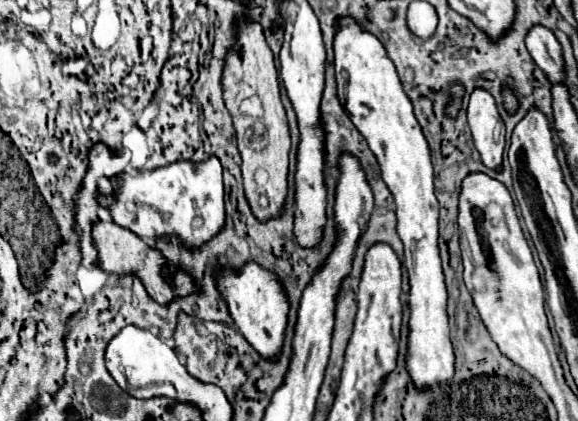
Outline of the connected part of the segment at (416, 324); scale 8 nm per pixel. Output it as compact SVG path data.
M353 18L339 20L339 32L333 42L335 48L335 76L339 86L339 100L345 106L347 114L351 116L355 128L365 136L369 148L379 160L381 174L389 190L395 198L395 214L397 214L397 232L405 246L405 268L409 272L411 292L409 292L409 352L407 352L407 370L417 388L429 388L433 384L441 384L453 378L453 348L449 340L449 324L447 324L447 290L443 282L441 258L437 248L437 218L439 218L439 204L433 192L433 166L427 140L421 132L421 126L413 114L413 104L403 92L403 86L397 78L393 62L387 58L383 44L377 36L363 32L363 28Z

